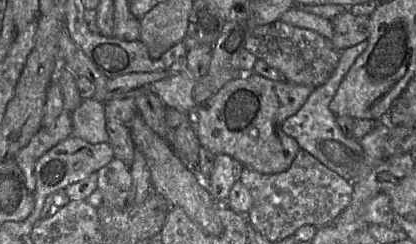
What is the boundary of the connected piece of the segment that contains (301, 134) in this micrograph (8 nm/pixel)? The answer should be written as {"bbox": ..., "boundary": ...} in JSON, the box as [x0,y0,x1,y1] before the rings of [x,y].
{"bbox":[282,40,368,181],"boundary":[[[366,40],[355,46],[342,50],[340,52],[338,65],[330,79],[325,84],[315,88],[300,110],[296,114],[288,117],[282,124],[283,132],[294,138],[298,142],[301,150],[305,150],[310,153],[323,165],[336,172],[347,181],[351,181],[348,169],[331,162],[322,152],[321,144],[325,140],[335,140],[351,149],[355,154],[359,156],[364,155],[363,149],[359,144],[359,140],[356,140],[354,137],[349,138],[344,135],[343,131],[338,126],[336,116],[330,110],[329,105],[334,98],[341,81],[355,63],[359,55],[367,48],[367,45],[368,42]]]}

